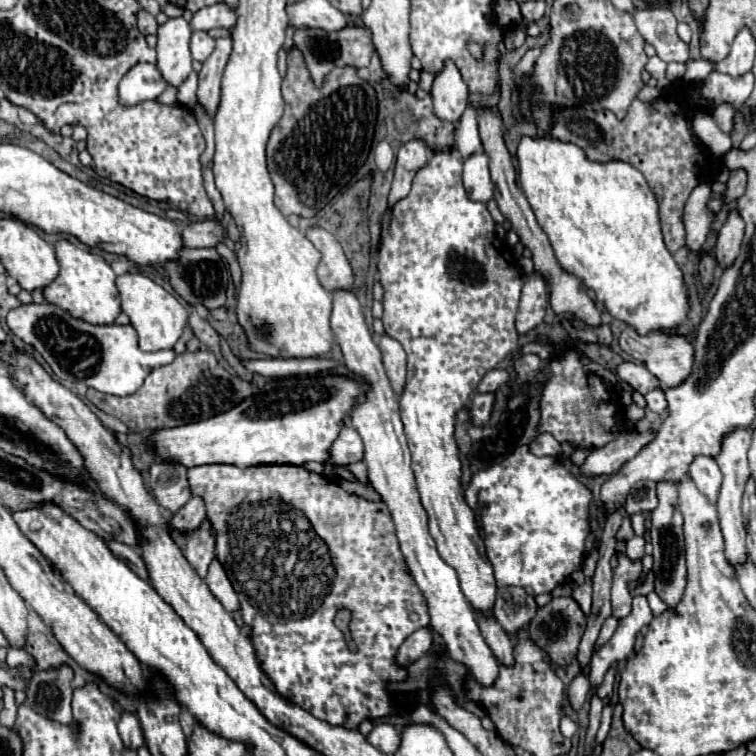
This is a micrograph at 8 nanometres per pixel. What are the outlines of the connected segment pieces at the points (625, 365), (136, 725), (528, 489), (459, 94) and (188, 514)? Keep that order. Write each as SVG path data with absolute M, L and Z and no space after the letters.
M623 361L623 363L619 363L617 367L615 367L615 373L617 373L617 377L619 377L619 381L623 381L623 383L627 383L633 391L639 391L639 393L647 393L647 391L651 391L651 389L659 389L661 387L661 383L657 381L657 377L655 375L651 375L647 369L645 369L645 365L637 365L637 363L633 363L633 361Z
M123 711L121 713L121 721L119 721L119 735L123 739L123 743L129 747L129 749L139 749L145 739L143 739L143 731L141 731L141 723L137 719L135 713L129 713L129 711Z
M519 445L499 465L477 471L465 499L469 495L475 495L475 503L471 501L475 511L479 503L481 533L497 587L517 585L537 597L551 593L583 567L593 493L557 457L537 457L529 445Z
M447 59L443 63L443 69L435 75L431 97L433 97L433 111L439 119L451 123L459 121L469 103L469 89L457 65L451 59Z
M191 497L187 501L187 505L183 505L183 509L179 509L179 513L173 513L171 525L179 531L191 531L191 529L197 529L203 519L205 519L203 499L201 497Z

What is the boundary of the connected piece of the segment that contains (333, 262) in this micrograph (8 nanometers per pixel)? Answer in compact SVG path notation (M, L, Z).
M309 227L307 239L315 245L315 249L321 253L321 263L317 267L319 281L325 289L351 289L353 285L353 273L351 265L339 245L339 241L321 227Z

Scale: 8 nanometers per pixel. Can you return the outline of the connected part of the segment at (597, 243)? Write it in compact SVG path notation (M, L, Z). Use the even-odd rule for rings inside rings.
M551 135L521 137L517 147L519 163L519 185L527 197L541 229L547 233L561 267L583 279L585 287L591 289L607 311L627 325L635 327L639 335L653 329L675 329L687 315L687 293L683 275L671 253L665 249L657 199L651 193L645 177L625 161L611 159L607 163L589 161L585 151L567 141L559 141Z

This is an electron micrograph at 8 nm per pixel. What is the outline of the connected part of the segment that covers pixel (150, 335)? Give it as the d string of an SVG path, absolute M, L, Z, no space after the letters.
M123 273L117 277L115 283L121 297L121 309L129 315L131 325L139 335L139 347L143 351L171 349L175 341L181 337L183 327L187 323L187 313L183 305L143 273Z

